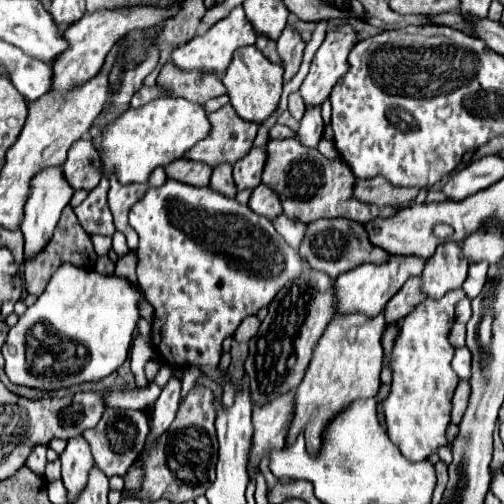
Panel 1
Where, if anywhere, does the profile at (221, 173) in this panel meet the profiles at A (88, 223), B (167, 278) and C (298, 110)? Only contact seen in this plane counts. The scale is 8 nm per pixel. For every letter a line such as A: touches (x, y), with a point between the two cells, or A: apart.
A: apart
B: touches (220, 194)
C: apart

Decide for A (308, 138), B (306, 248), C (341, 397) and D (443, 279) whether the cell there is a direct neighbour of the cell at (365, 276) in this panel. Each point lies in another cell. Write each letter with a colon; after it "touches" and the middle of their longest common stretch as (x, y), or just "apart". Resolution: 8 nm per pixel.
A: apart
B: touches (362, 264)
C: touches (360, 312)
D: touches (423, 268)

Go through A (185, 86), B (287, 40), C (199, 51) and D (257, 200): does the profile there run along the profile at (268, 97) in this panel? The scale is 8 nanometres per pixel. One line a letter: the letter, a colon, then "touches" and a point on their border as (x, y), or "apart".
A: touches (223, 84)
B: touches (283, 73)
C: touches (233, 55)
D: apart

